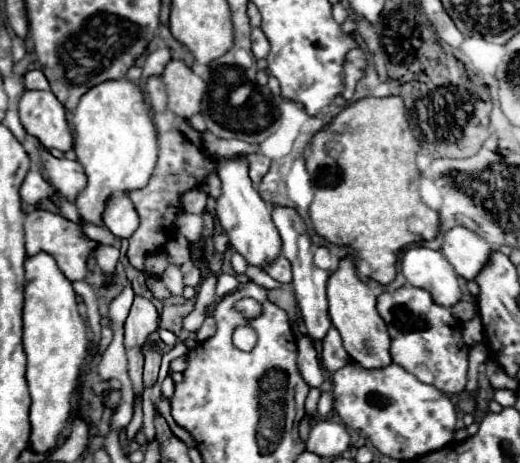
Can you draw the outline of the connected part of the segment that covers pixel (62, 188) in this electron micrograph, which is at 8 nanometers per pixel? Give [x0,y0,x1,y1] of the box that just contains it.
[39,150,87,202]

